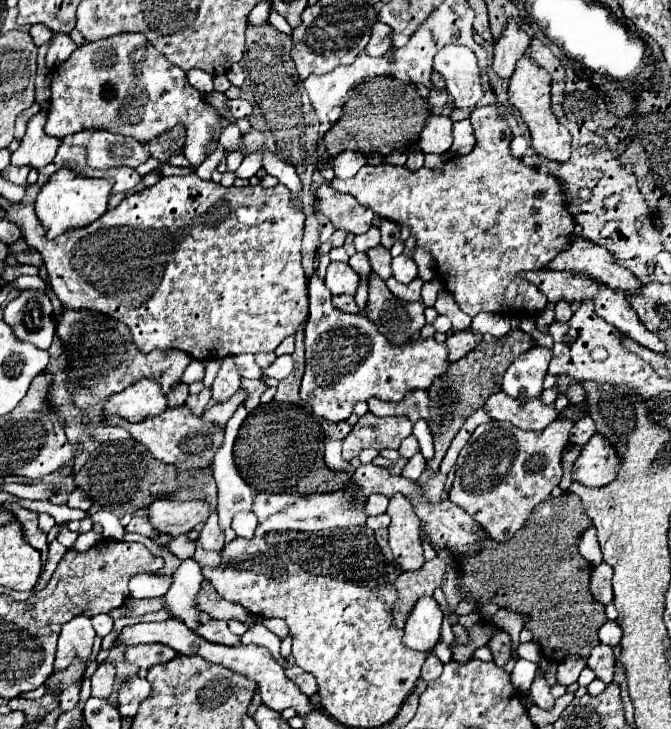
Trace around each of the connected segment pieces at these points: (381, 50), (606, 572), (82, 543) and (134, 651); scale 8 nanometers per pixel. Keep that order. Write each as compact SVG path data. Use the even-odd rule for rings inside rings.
M374 23L372 25L372 33L370 33L370 41L366 45L366 55L370 57L380 57L390 49L390 27L384 23Z
M600 563L594 567L592 577L590 577L590 591L594 599L602 605L608 605L612 601L612 567L606 563Z
M90 531L90 533L86 533L86 535L80 535L80 537L76 539L76 547L74 547L74 551L90 549L90 547L94 547L98 541L102 541L102 535L98 535L98 533L94 533L94 531Z
M148 643L148 645L134 645L128 647L124 653L124 661L130 665L136 665L140 669L150 669L158 663L166 663L170 659L174 659L178 653L174 653L174 649L166 647L166 645L158 645L158 643Z

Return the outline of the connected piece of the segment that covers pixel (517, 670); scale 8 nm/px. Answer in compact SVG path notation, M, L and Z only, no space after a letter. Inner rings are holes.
M516 659L516 665L514 665L512 673L510 673L512 685L514 685L518 691L522 691L522 693L528 691L530 685L532 685L532 681L534 681L534 677L536 677L536 669L538 669L536 663L526 661L526 659Z

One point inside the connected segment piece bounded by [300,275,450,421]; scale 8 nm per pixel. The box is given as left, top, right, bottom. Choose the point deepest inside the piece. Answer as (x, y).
(347, 360)

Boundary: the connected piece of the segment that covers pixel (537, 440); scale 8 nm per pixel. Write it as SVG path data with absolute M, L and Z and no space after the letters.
M556 419L542 431L522 431L506 421L490 421L478 425L472 433L470 441L460 451L456 461L456 477L450 489L450 501L462 507L474 521L482 525L496 541L508 541L528 519L534 505L538 505L550 491L560 483L562 469L560 469L560 453L568 445L568 435L572 429L572 421Z

